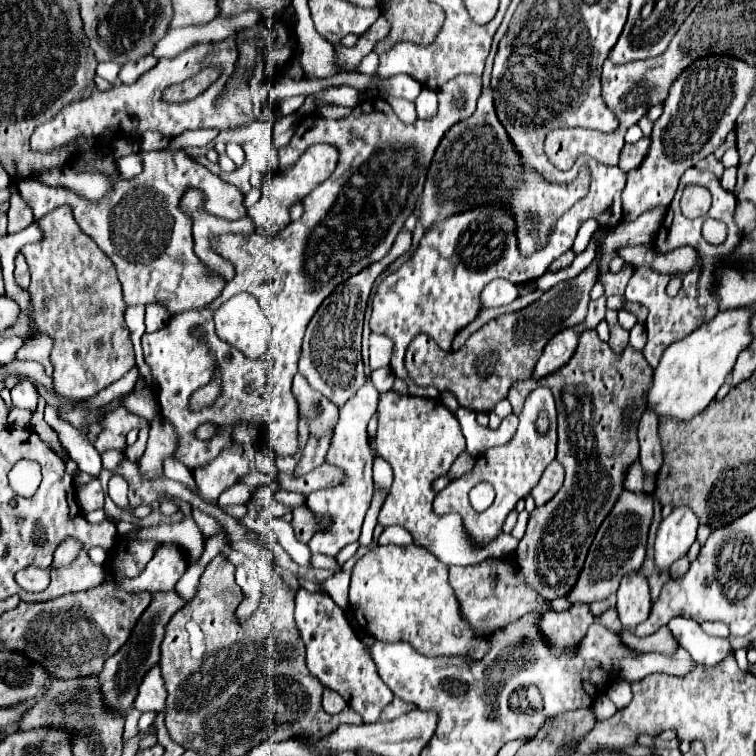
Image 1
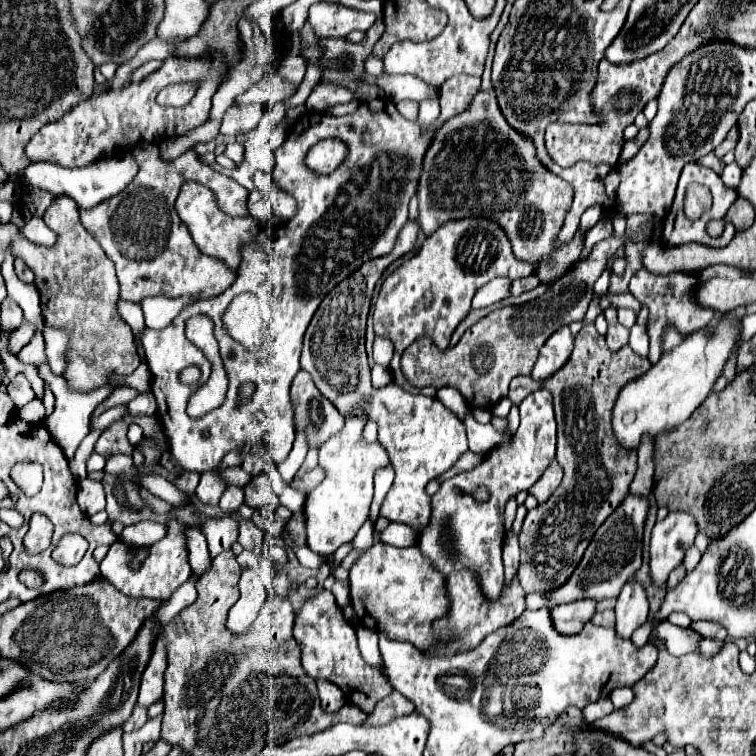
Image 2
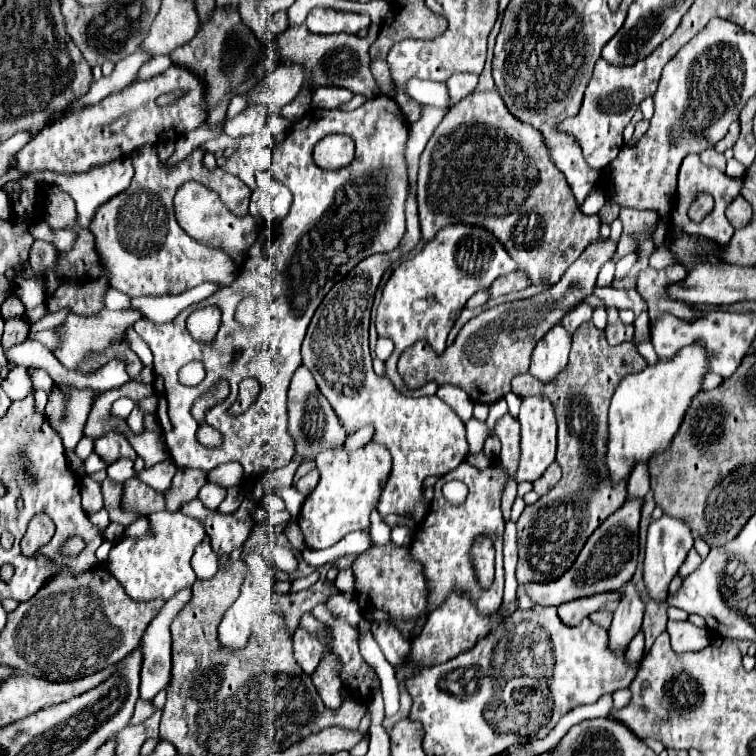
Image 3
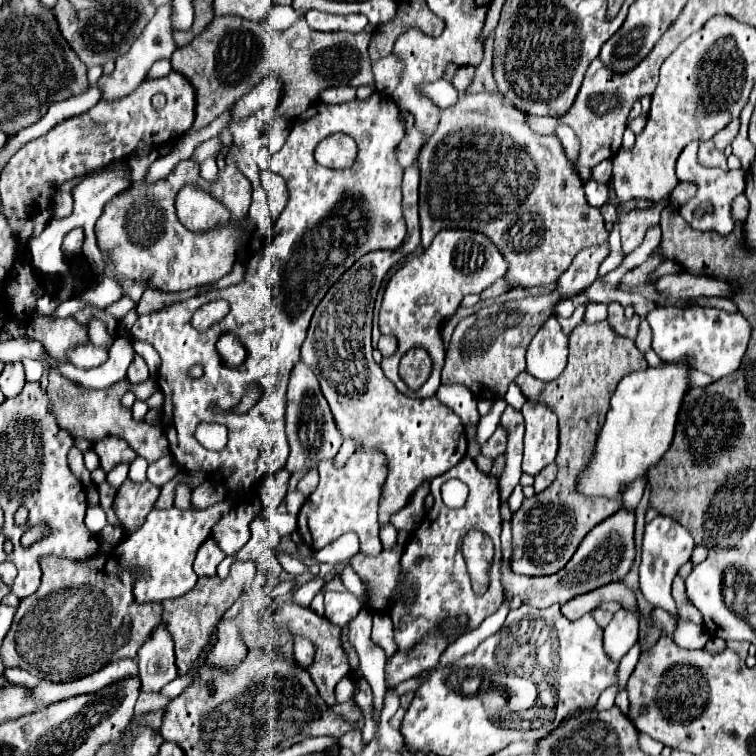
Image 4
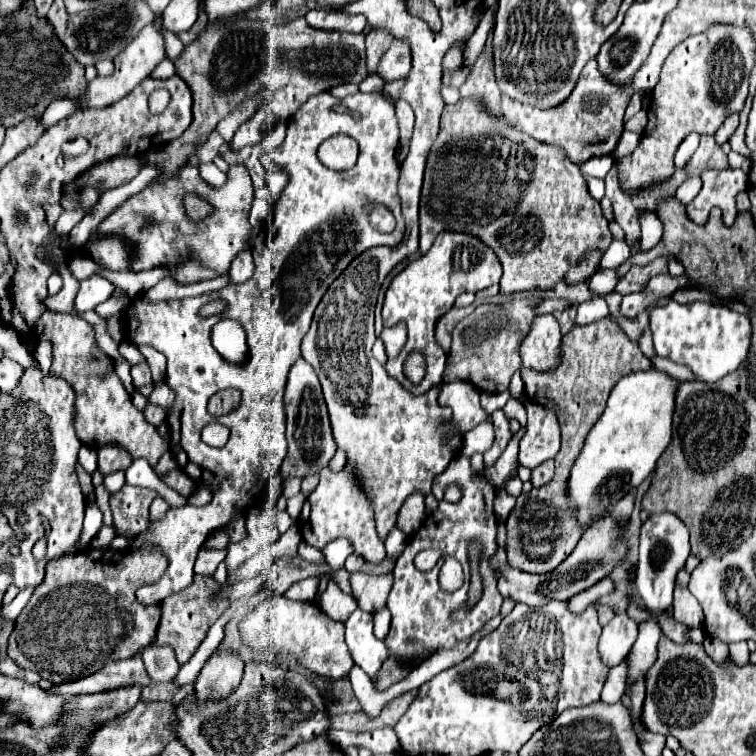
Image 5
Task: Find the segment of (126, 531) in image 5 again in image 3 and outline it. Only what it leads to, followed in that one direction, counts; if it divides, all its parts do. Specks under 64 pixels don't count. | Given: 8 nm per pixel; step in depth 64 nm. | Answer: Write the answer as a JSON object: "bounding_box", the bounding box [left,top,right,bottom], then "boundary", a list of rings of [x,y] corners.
{"bounding_box":[124,478,166,516],"boundary":[[[132,478],[124,484],[124,508],[126,510],[136,510],[142,516],[150,516],[152,512],[160,512],[166,508],[164,496],[144,482]]]}

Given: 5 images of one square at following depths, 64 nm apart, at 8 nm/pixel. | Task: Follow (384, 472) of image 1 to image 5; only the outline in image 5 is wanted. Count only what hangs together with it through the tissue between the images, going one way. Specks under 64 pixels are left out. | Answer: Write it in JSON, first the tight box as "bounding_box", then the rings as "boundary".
{"bounding_box":[384,528,410,560],"boundary":[[[393,528],[384,541],[386,555],[389,558],[397,560],[408,544],[407,540],[409,539],[410,537],[404,534],[399,528]]]}

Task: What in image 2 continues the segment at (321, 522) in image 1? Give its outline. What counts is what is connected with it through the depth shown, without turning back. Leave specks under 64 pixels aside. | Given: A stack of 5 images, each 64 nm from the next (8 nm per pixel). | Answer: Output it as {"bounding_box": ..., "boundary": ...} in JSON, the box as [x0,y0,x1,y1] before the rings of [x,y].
{"bounding_box":[286,512,306,544],"boundary":[[[304,512],[292,514],[292,518],[288,520],[286,528],[294,536],[296,544],[306,544],[306,516],[304,516]]]}

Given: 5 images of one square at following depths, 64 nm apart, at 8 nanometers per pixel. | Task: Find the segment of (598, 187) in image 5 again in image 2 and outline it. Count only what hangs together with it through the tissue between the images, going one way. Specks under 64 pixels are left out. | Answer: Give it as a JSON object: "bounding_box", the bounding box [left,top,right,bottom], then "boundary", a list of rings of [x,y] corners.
{"bounding_box":[580,206,602,232],"boundary":[[[592,206],[592,208],[588,208],[584,214],[582,214],[582,220],[580,220],[580,232],[590,232],[590,228],[594,228],[594,224],[600,220],[600,216],[602,216],[602,208],[600,206]]]}

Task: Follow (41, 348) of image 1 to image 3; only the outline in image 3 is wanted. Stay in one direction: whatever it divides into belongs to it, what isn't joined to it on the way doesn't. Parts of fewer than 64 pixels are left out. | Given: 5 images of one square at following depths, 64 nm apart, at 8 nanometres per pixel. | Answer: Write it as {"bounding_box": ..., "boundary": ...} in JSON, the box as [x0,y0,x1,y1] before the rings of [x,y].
{"bounding_box":[54,309,143,369],"boundary":[[[136,309],[127,311],[102,310],[98,316],[92,318],[84,318],[84,316],[74,316],[70,314],[58,328],[56,332],[60,334],[60,346],[54,350],[54,356],[58,358],[58,362],[68,369],[76,369],[84,360],[84,354],[88,354],[88,350],[104,350],[104,346],[110,346],[110,342],[124,334],[124,330],[132,327],[139,319],[143,318],[142,313]]]}

